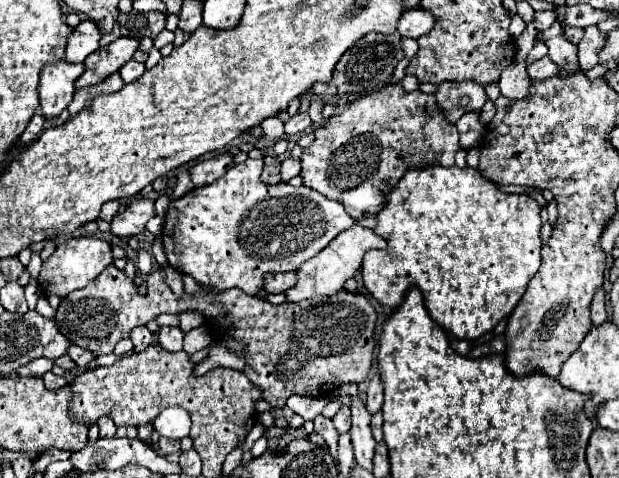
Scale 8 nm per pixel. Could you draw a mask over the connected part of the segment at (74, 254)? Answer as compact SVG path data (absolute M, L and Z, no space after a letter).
M95 237L69 239L67 243L57 245L55 253L43 263L43 269L39 275L39 287L45 295L67 297L71 291L83 289L89 281L93 281L111 263L113 263L113 255L111 255L111 245L107 241L95 239Z

